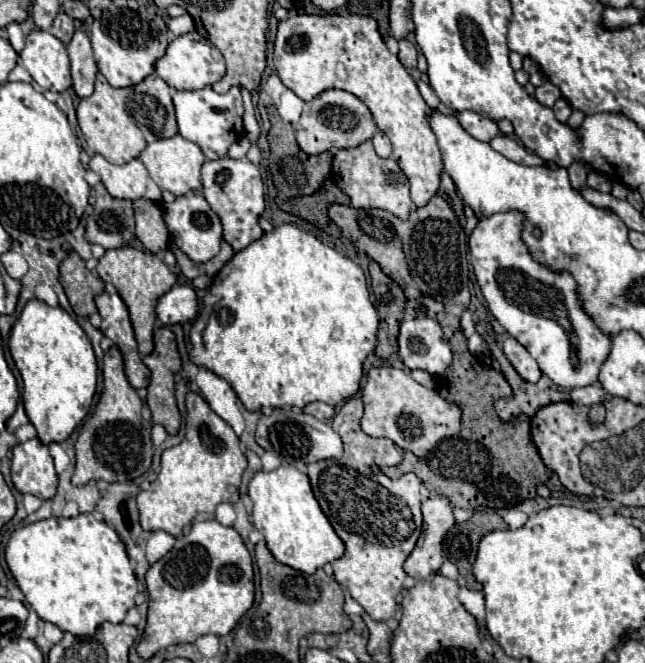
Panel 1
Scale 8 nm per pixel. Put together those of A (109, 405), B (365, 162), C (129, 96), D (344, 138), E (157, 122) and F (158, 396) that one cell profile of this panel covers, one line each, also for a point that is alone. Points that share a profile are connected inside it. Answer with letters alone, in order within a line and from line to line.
A
B
C E
D
F

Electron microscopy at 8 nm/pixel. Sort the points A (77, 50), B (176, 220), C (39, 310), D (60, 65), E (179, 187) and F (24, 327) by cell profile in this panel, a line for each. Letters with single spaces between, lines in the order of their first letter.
A
B
C F
D
E

